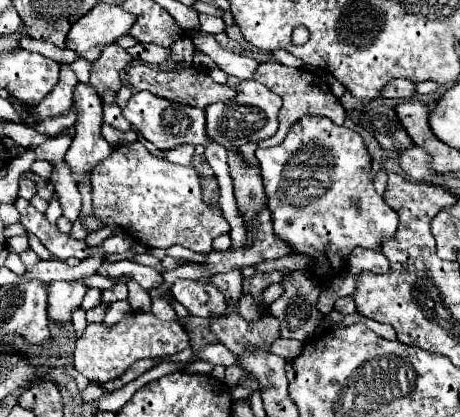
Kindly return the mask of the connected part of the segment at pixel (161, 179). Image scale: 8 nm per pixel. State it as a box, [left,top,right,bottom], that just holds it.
[92,142,230,254]

